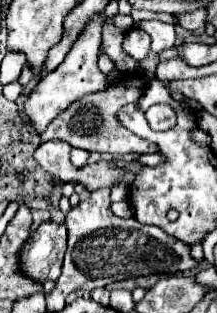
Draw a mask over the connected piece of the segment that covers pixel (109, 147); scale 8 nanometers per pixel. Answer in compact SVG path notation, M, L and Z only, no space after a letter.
M135 70L135 74L125 74L125 76L109 82L109 86L103 92L93 92L93 94L83 96L83 100L75 100L75 104L71 104L67 110L63 110L47 126L47 130L41 134L41 142L65 140L73 148L83 148L89 152L109 152L109 154L117 154L117 156L127 154L127 152L137 152L137 154L157 152L155 144L135 136L131 130L123 128L123 124L115 122L115 114L119 112L119 108L139 100L139 96L145 92L147 84L149 84L147 76L143 76L139 70Z

